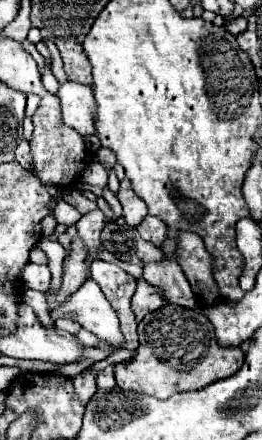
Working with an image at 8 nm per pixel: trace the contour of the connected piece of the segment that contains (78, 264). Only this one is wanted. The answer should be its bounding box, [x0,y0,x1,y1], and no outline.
[46,236,90,310]

